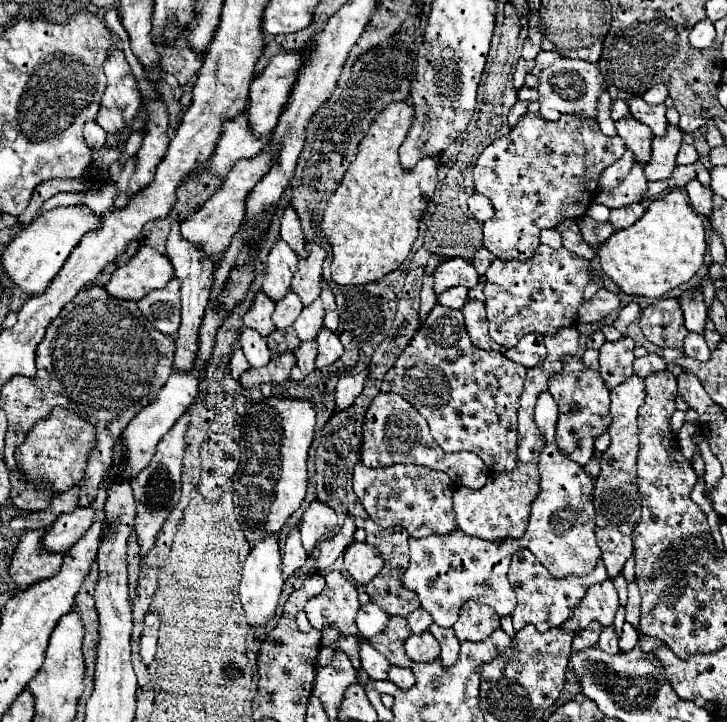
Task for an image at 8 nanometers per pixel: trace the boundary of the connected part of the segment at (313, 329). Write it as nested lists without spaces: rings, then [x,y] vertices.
[[[315,299],[311,305],[303,307],[301,315],[293,323],[293,327],[295,327],[301,341],[309,341],[309,339],[317,337],[319,329],[323,327],[323,315],[325,315],[325,311],[323,311],[321,299]]]

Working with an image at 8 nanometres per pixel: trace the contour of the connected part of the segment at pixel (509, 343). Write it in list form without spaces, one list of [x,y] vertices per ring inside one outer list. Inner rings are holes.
[[[549,245],[537,247],[537,251],[525,261],[495,259],[487,269],[485,307],[489,319],[489,331],[495,343],[503,347],[515,347],[527,333],[555,335],[559,327],[571,327],[577,323],[577,311],[583,305],[583,289],[591,281],[599,281],[599,271],[593,269],[589,259],[577,257],[565,247],[553,249]]]

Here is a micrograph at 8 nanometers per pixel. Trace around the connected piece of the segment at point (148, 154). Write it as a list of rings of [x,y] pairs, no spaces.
[[[151,101],[151,103],[145,103],[145,109],[149,113],[149,119],[145,125],[147,133],[143,137],[141,149],[137,151],[137,171],[129,181],[129,189],[133,193],[149,185],[149,181],[155,175],[155,167],[159,165],[159,161],[163,159],[163,153],[169,147],[169,131],[167,131],[169,119],[163,103]]]

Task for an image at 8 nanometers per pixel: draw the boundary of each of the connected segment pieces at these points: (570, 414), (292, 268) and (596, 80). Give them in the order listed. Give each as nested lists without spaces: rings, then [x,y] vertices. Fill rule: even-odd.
[[[579,357],[563,359],[563,371],[551,377],[549,393],[553,395],[559,407],[559,421],[557,421],[557,433],[555,433],[555,443],[559,451],[567,459],[579,465],[587,465],[587,461],[591,459],[591,451],[595,451],[593,439],[601,431],[605,431],[611,421],[609,391],[603,385],[601,375],[597,371],[587,371],[587,367],[583,367],[583,361]]]
[[[277,239],[265,263],[263,293],[267,293],[273,301],[279,301],[291,287],[293,273],[297,271],[297,261],[297,253],[283,239]]]
[[[559,57],[555,63],[551,63],[539,73],[539,85],[537,85],[539,105],[541,105],[539,113],[543,119],[549,119],[549,121],[555,121],[559,119],[559,115],[565,115],[565,113],[573,113],[581,119],[595,121],[599,97],[605,93],[605,89],[607,89],[605,77],[601,75],[599,65]]]

